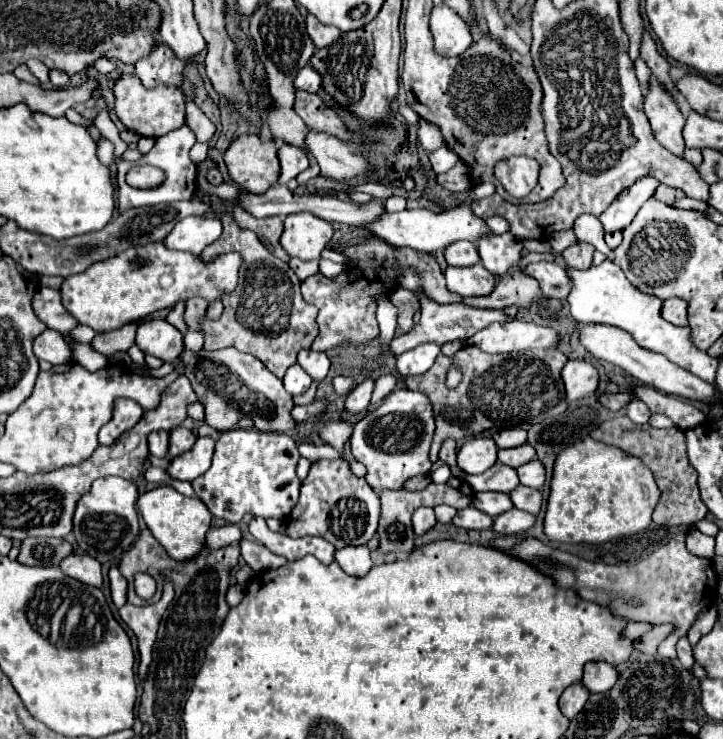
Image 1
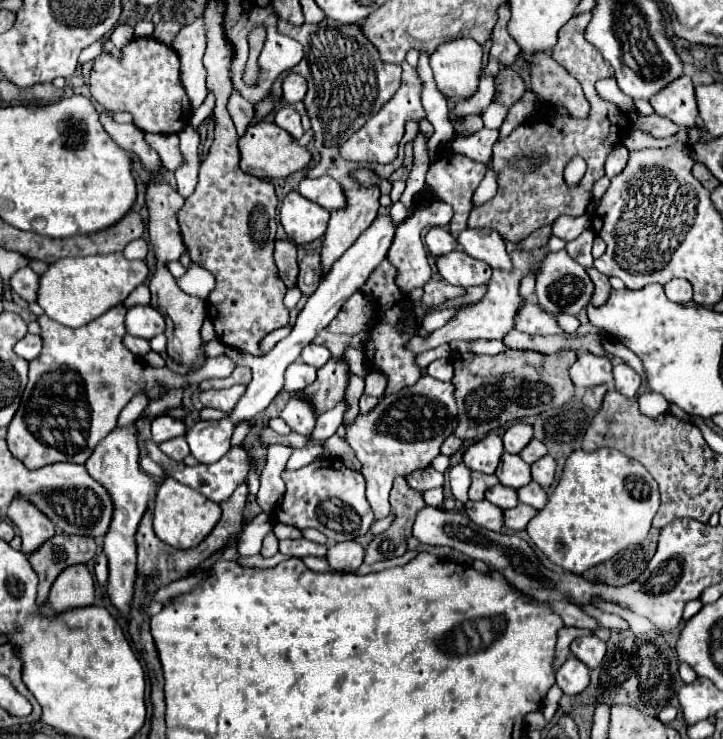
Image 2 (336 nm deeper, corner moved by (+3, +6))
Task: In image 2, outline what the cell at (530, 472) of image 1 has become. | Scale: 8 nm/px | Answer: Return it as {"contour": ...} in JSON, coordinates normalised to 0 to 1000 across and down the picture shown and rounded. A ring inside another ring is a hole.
{"contour":[[[761,617],[747,620],[744,625],[736,628],[736,650],[744,652],[747,658],[752,658],[752,660],[761,660],[763,658],[766,641],[769,641],[769,625]]]}

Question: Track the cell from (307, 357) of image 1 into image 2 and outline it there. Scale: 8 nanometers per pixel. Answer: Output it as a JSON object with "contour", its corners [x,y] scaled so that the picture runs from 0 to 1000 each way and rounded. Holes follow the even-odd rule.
{"contour":[[[429,465],[418,474],[418,487],[434,498],[445,498],[454,487],[456,487],[456,476],[448,468],[440,465]]]}

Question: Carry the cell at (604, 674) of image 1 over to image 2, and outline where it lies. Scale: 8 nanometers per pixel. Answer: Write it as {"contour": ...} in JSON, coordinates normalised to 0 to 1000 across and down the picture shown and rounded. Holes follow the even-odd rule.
{"contour":[[[802,861],[788,871],[791,885],[805,893],[813,904],[830,901],[835,885],[838,885],[838,871],[827,861]]]}

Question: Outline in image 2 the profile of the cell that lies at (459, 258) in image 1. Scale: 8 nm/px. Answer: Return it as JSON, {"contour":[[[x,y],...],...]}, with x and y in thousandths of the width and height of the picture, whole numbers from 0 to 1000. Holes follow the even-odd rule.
{"contour":[[[595,309],[586,327],[589,327],[589,336],[598,346],[620,344],[633,333],[631,322],[620,314],[620,309]]]}

